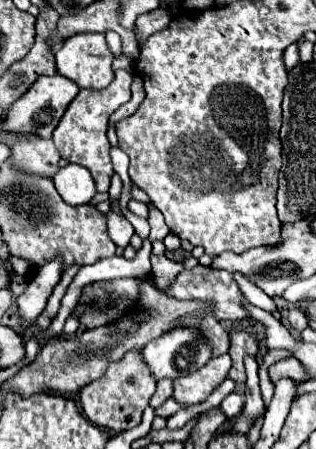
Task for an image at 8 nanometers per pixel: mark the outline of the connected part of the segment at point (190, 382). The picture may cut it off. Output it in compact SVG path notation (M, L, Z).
M221 355L209 361L203 369L197 369L185 377L173 381L173 399L181 405L203 403L213 389L227 377L229 373L229 355Z

